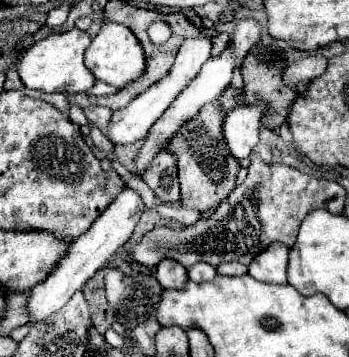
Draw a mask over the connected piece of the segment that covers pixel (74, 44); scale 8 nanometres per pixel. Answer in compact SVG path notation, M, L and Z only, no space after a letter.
M79 28L41 38L39 42L35 42L33 46L25 48L19 54L17 72L21 82L27 88L39 92L65 92L65 94L87 92L95 84L95 76L83 64L83 54L89 44L91 44L91 36Z

